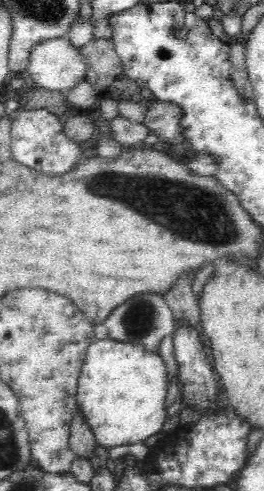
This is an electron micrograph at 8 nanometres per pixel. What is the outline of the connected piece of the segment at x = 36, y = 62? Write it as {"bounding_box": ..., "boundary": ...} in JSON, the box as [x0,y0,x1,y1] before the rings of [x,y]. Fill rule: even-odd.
{"bounding_box":[25,37,86,93],"boundary":[[[56,37],[35,44],[25,69],[38,86],[67,93],[85,81],[86,67],[80,50],[67,37]]]}

